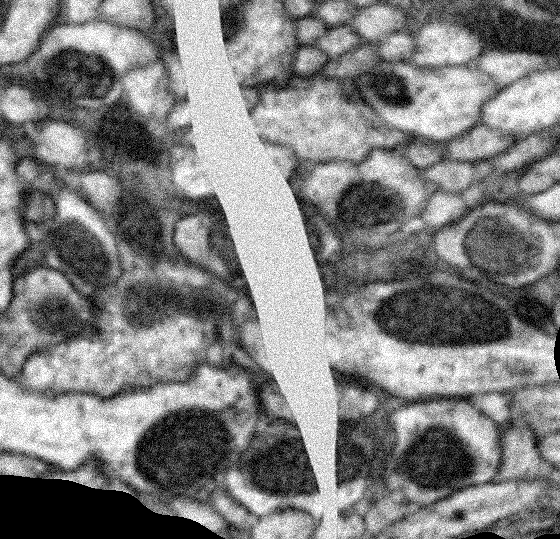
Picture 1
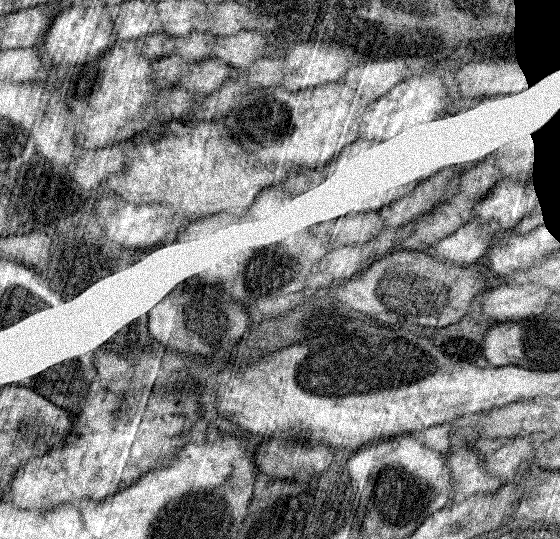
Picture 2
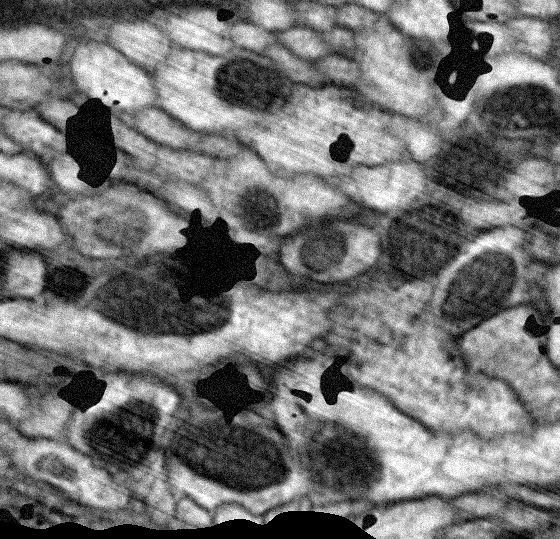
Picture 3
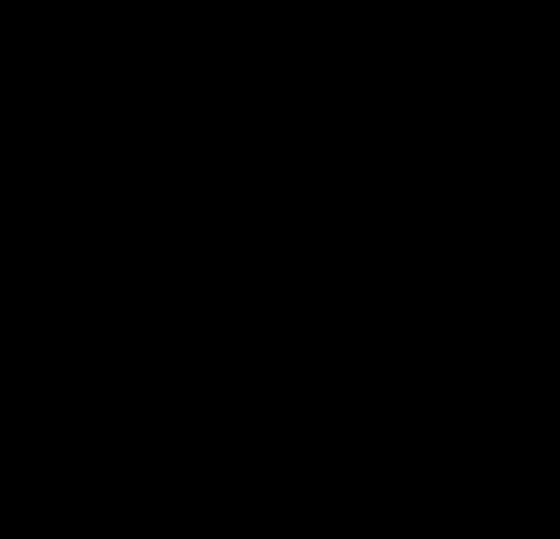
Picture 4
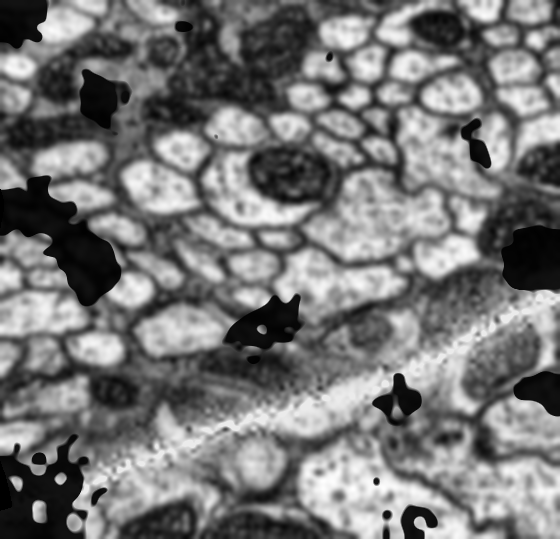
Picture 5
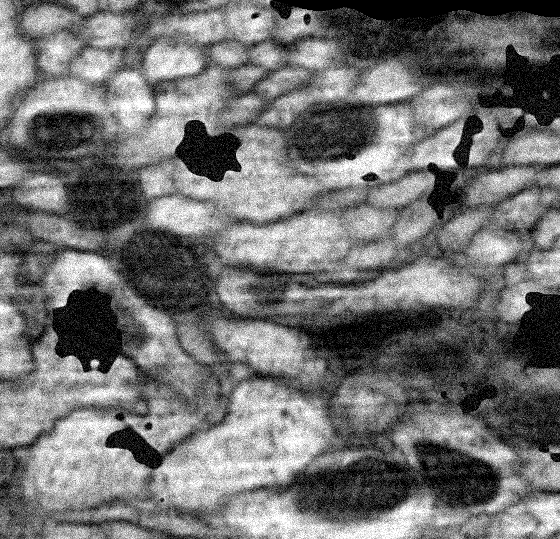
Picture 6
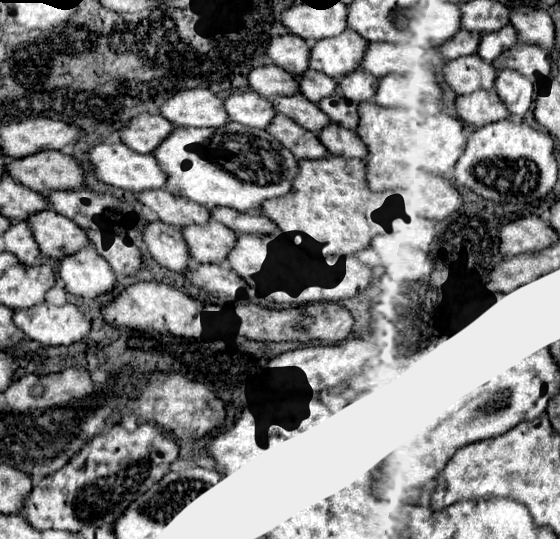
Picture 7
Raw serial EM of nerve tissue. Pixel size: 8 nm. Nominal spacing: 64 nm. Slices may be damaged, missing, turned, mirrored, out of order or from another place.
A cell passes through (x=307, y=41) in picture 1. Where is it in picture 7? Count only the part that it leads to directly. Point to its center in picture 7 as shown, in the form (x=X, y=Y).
(x=344, y=114)

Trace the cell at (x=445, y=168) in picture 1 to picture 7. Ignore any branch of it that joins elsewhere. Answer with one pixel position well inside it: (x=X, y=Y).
(x=208, y=245)

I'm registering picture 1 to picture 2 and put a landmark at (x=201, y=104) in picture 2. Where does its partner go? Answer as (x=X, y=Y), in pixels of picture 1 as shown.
(x=322, y=64)

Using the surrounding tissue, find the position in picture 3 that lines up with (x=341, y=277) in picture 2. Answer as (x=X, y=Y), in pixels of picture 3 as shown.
(x=183, y=213)

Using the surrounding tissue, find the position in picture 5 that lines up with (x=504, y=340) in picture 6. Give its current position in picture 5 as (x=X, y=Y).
(x=134, y=390)

